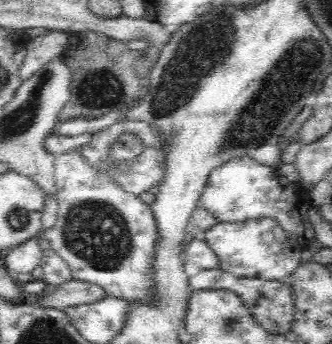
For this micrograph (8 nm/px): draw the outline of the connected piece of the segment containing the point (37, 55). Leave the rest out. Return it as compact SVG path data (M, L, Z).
M59 31L48 32L45 36L31 39L25 46L26 56L19 68L22 84L28 80L55 56L62 56L68 45L69 36Z

